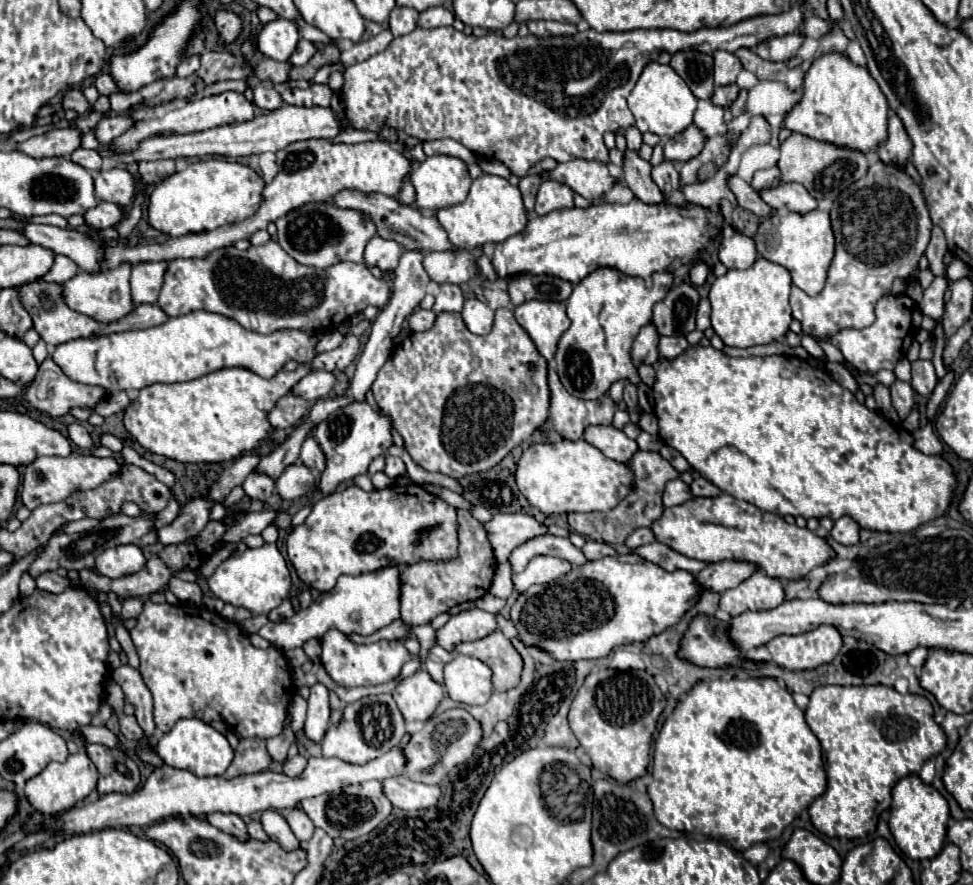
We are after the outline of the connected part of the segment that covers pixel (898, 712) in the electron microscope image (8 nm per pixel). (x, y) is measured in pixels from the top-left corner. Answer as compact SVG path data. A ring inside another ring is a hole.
M885 685L819 686L809 696L805 720L819 738L825 754L827 790L809 806L813 826L829 838L859 838L871 834L877 824L877 804L891 802L891 788L901 776L919 772L921 766L939 754L947 740L945 732L933 720L933 708L925 696L899 694Z

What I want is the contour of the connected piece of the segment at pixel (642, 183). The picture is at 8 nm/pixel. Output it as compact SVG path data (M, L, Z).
M625 152L625 164L623 164L623 178L627 186L633 190L633 194L645 202L645 204L663 204L667 202L661 190L651 180L651 164L641 160L637 152Z

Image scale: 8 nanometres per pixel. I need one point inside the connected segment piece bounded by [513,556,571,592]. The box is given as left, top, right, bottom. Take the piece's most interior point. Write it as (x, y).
(542, 569)

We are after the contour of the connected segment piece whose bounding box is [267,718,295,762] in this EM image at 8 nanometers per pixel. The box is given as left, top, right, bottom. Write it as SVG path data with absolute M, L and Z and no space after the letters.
M287 718L283 732L281 732L279 736L267 740L267 750L269 750L269 754L273 756L273 760L283 762L283 760L287 758L287 750L289 750L289 746L291 746L293 740L295 740L295 734L293 734L293 730L291 730L291 718Z

